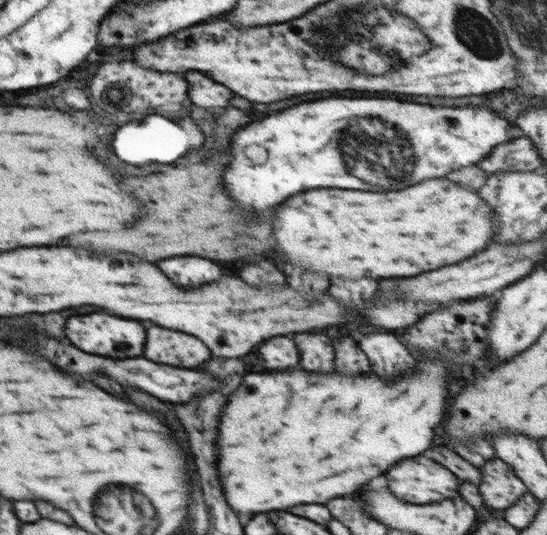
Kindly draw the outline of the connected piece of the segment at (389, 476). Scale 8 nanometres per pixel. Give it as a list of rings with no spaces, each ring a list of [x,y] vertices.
[[[422,455],[396,463],[384,477],[392,495],[406,503],[424,505],[458,495],[458,477]]]

